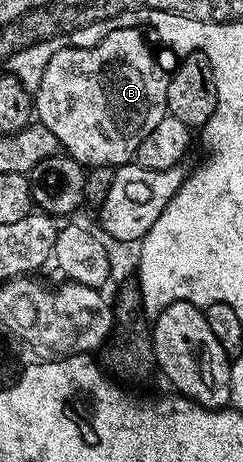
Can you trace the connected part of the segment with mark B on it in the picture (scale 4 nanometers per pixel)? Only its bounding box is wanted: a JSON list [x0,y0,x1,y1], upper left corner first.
[33,28,168,167]

